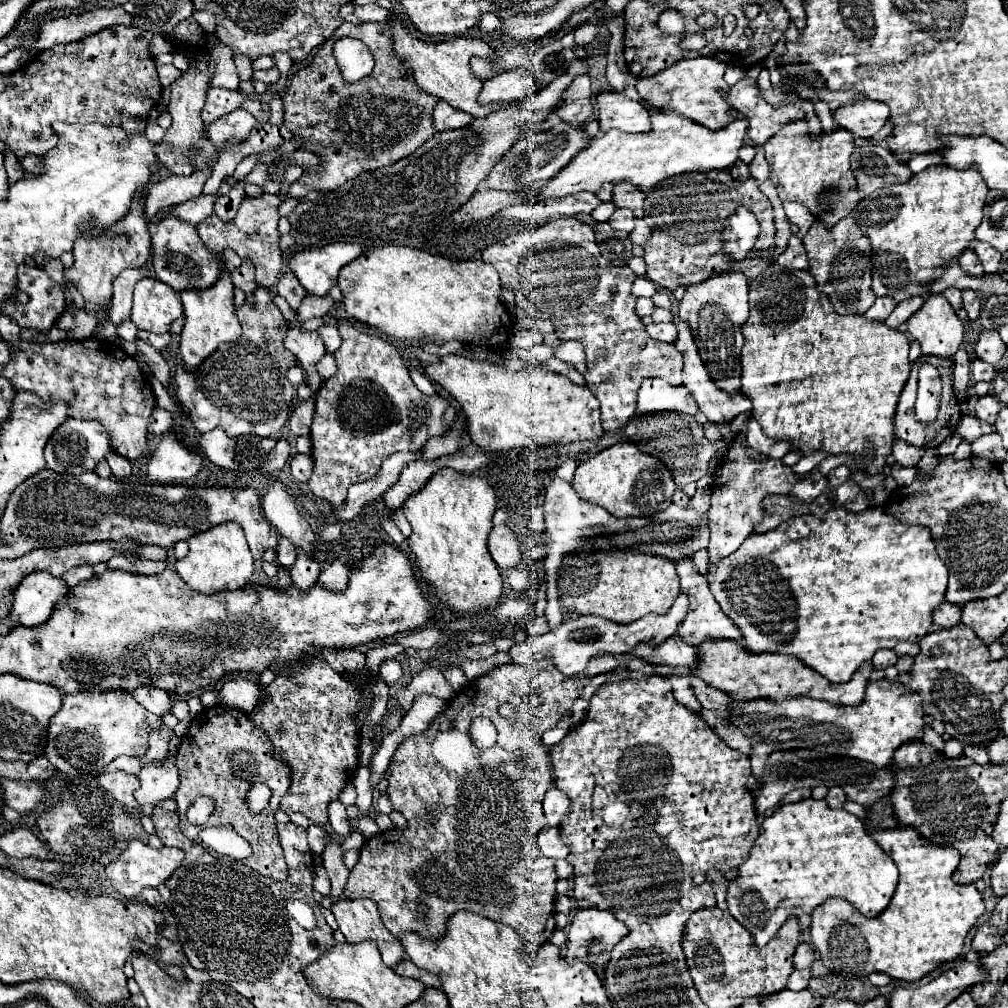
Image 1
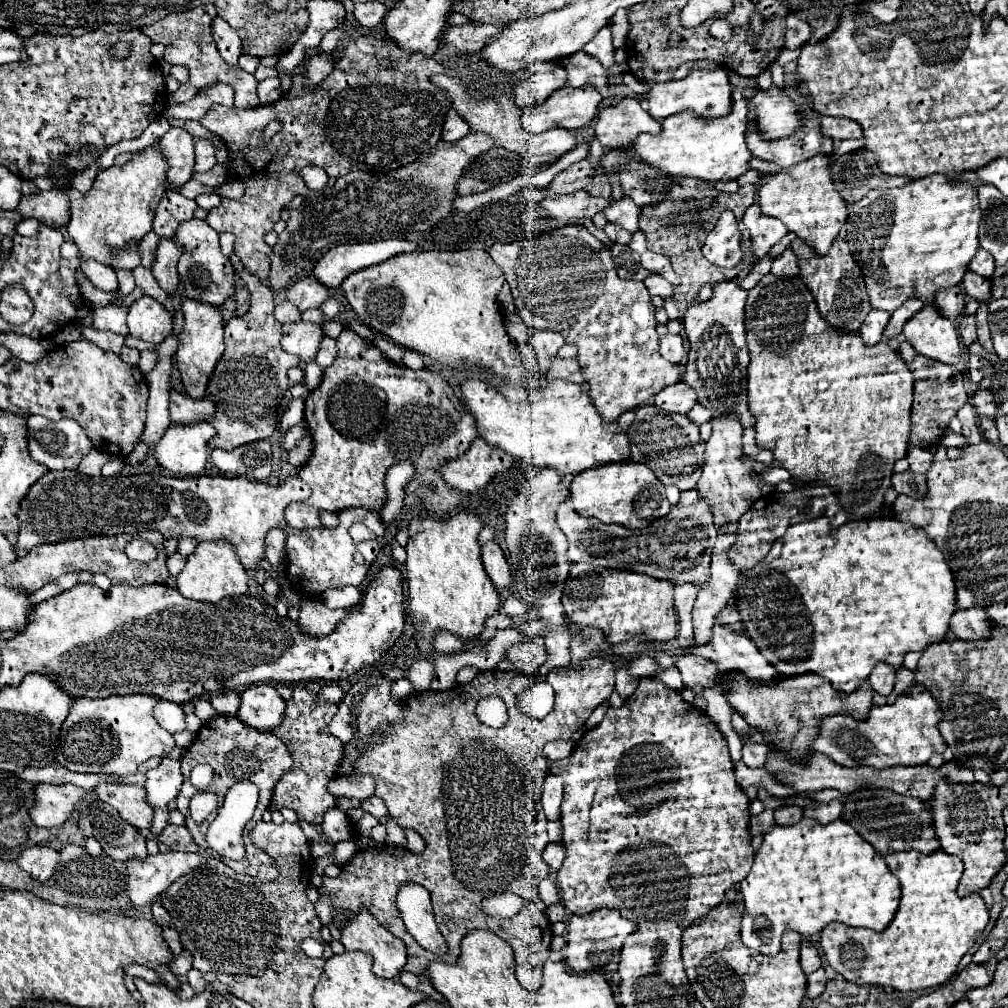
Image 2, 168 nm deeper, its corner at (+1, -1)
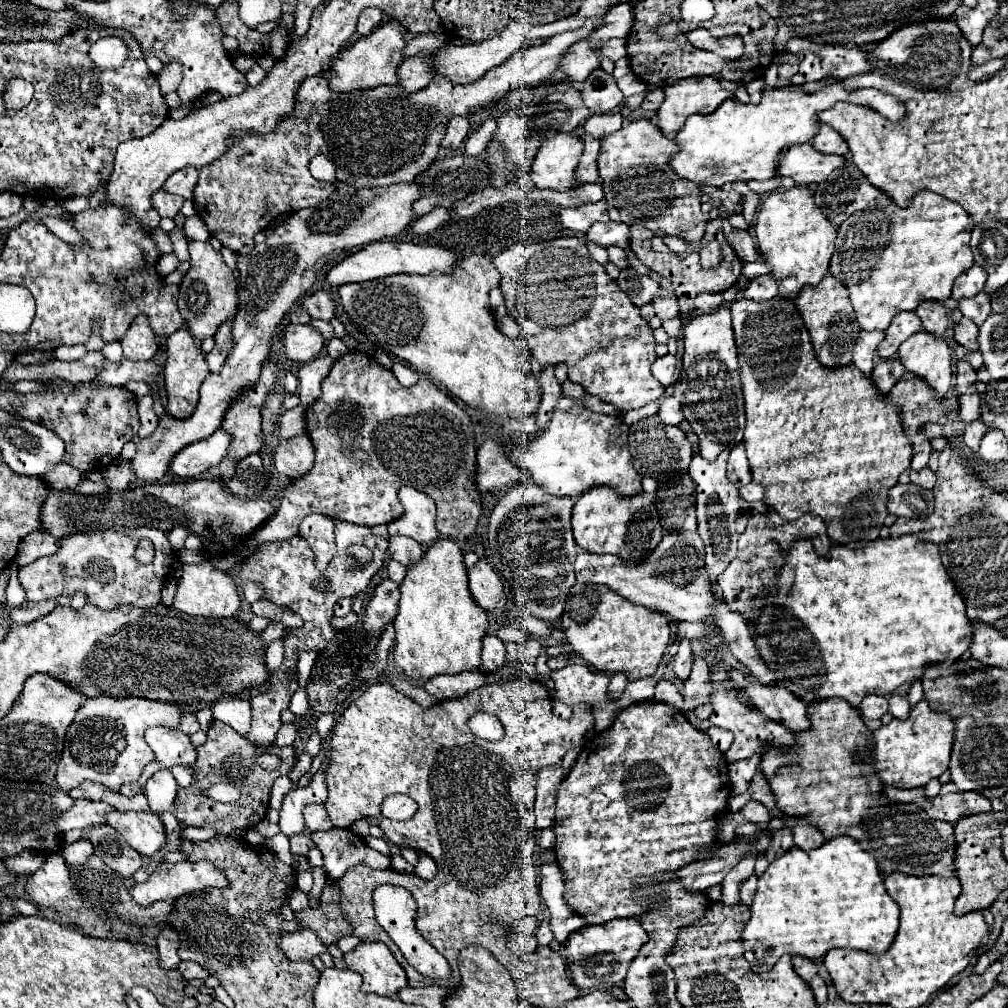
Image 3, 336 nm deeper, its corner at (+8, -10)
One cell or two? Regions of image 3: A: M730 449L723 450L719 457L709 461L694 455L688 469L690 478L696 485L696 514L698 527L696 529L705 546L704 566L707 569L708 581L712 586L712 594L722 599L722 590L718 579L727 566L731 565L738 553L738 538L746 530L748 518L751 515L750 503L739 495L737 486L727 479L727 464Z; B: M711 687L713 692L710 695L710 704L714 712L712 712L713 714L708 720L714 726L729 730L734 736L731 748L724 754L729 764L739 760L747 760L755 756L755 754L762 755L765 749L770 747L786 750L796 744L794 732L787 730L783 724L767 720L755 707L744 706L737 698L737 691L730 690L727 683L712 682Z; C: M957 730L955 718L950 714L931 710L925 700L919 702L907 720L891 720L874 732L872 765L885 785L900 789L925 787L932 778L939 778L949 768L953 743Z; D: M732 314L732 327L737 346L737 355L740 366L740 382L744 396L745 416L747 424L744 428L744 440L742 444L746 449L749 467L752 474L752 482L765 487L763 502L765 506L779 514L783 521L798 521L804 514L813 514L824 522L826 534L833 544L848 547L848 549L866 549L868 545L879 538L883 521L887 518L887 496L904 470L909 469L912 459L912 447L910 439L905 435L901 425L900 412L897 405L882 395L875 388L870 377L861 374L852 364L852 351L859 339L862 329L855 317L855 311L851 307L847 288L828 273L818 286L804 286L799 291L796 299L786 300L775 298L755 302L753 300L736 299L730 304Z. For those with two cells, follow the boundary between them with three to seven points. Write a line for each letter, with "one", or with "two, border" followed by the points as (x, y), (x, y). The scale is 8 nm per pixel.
A: one
B: one
C: one
D: two, border (794, 299), (816, 359), (828, 368), (851, 364)

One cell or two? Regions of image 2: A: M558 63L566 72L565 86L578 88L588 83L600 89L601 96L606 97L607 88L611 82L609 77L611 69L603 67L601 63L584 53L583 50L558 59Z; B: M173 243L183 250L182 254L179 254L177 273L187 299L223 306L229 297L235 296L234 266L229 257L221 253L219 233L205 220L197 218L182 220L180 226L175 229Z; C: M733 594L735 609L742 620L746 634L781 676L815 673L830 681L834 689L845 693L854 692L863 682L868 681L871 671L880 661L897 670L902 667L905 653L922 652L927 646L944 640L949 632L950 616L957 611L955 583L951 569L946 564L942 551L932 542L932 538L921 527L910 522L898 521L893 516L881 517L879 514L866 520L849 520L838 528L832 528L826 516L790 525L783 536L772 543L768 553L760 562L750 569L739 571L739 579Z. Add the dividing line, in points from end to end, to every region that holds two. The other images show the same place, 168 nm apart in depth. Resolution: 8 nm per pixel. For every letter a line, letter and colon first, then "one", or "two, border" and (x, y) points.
A: one
B: one
C: one

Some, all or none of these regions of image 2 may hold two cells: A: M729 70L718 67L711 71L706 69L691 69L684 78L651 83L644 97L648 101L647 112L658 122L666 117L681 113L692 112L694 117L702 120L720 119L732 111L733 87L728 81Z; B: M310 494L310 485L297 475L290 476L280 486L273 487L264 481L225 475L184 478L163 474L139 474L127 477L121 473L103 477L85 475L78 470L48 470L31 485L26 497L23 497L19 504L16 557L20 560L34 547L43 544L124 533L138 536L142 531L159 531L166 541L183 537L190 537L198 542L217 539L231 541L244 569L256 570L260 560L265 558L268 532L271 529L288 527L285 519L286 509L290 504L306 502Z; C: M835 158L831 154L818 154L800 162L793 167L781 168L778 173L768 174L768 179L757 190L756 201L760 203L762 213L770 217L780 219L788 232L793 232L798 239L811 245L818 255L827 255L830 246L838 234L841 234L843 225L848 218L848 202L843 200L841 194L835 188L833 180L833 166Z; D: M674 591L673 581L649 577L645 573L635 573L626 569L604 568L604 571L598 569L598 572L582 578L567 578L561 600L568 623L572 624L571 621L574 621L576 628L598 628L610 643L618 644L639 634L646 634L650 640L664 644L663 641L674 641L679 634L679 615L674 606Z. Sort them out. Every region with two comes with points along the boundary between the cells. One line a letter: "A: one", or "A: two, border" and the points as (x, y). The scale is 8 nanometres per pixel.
A: one
B: one
C: one
D: one

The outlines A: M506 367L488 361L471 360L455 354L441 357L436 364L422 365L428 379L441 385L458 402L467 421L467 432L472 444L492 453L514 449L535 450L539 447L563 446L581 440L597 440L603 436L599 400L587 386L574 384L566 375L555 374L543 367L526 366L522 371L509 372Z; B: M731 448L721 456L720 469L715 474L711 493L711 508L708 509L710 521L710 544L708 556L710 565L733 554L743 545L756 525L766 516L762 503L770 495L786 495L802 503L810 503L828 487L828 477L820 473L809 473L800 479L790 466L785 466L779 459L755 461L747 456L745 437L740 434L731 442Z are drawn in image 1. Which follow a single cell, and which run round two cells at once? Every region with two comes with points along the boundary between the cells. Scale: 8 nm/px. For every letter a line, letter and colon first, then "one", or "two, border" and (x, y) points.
A: one
B: one

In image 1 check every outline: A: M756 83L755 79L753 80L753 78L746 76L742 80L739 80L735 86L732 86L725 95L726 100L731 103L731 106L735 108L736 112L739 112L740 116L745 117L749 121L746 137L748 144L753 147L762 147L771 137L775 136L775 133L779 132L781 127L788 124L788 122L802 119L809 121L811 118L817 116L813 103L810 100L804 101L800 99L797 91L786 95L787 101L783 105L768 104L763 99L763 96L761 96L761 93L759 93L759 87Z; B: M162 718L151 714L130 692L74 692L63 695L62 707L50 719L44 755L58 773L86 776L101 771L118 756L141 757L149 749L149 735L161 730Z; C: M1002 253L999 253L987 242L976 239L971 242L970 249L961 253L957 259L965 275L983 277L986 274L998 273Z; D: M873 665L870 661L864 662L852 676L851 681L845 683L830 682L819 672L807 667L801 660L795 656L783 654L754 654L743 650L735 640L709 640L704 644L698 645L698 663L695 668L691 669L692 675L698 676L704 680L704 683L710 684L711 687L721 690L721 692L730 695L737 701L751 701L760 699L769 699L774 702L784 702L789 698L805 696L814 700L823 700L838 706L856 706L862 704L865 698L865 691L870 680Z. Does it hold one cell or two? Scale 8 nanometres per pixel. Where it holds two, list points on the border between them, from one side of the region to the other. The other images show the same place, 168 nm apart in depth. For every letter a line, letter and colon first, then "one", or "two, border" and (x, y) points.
A: one
B: one
C: two, border (969, 249), (978, 258), (986, 273)
D: one

